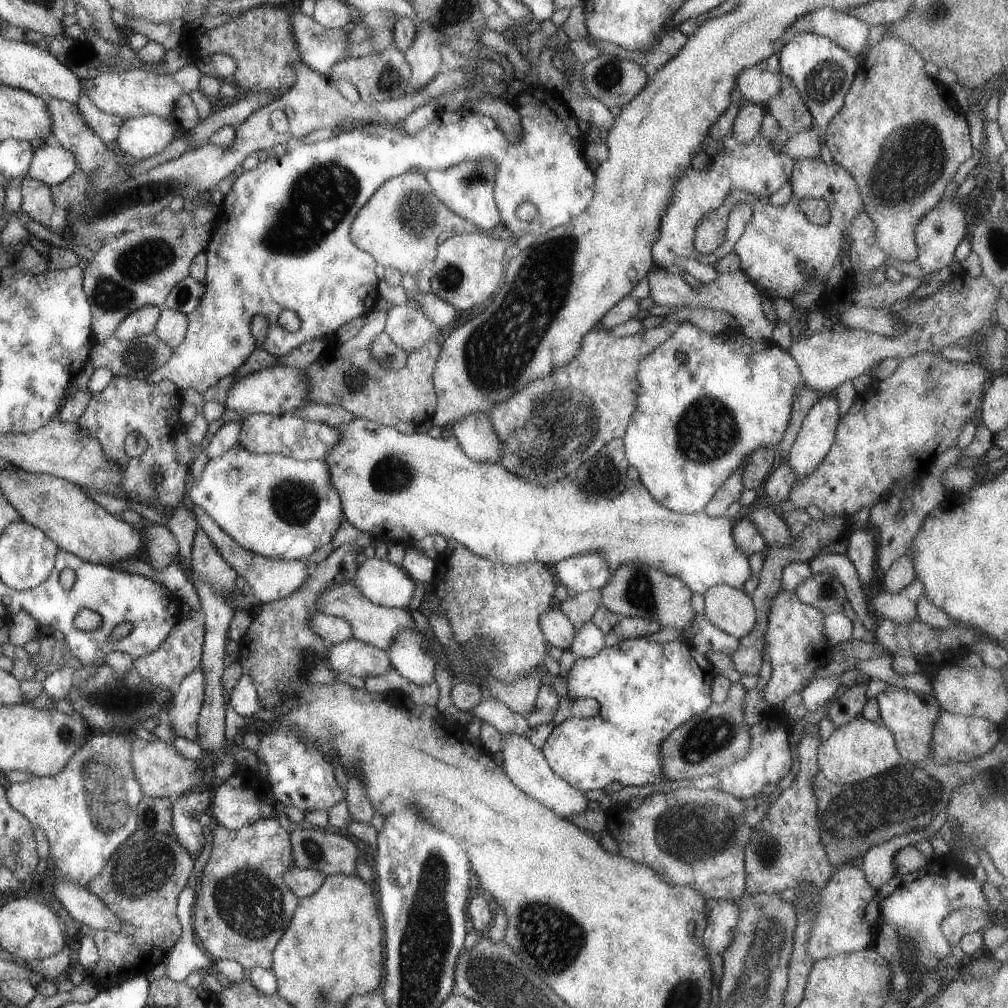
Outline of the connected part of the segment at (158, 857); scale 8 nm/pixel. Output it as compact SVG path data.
M136 830L110 857L106 868L89 882L87 889L123 922L120 932L102 929L94 934L99 961L85 972L96 984L102 982L99 990L134 975L146 975L178 942L182 929L176 912L177 898L190 880L193 864L191 854L168 833Z

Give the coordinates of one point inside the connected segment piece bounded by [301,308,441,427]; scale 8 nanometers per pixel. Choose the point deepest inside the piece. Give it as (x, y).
(344, 375)

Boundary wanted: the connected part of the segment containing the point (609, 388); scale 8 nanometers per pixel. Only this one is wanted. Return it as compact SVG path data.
M686 321L666 322L656 328L619 337L604 328L596 327L582 341L579 353L564 367L527 384L505 401L497 401L488 414L497 435L503 442L500 464L532 484L548 484L562 476L572 476L576 468L589 460L609 440L624 436L634 411L637 410L637 368L641 360L670 338Z

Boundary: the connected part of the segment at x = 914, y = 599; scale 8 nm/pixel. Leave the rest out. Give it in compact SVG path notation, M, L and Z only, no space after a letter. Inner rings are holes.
M914 579L906 588L898 594L890 594L886 591L870 596L868 603L871 611L878 620L888 619L896 625L909 625L917 618L917 604L922 596L922 581Z

